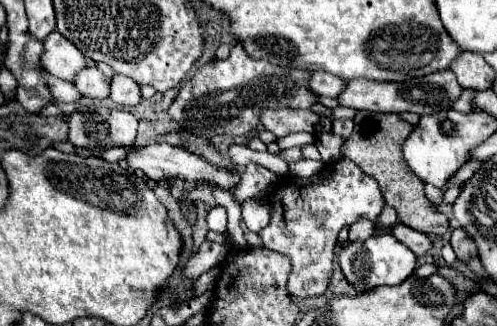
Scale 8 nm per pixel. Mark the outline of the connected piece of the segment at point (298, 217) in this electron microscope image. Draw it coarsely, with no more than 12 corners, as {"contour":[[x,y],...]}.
{"contour":[[342,157],[286,175],[264,247],[292,261],[292,297],[318,297],[338,231],[376,221],[380,185]]}

